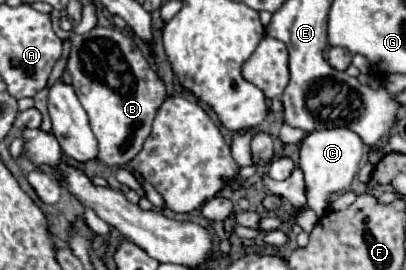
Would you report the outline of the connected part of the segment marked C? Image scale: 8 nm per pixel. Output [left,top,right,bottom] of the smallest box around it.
[299,128,365,218]

